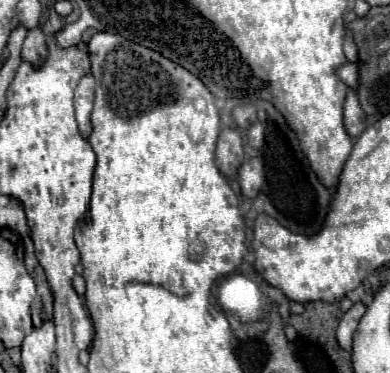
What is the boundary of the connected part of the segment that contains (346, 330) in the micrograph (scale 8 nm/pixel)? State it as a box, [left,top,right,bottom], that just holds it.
[336,303,366,351]

